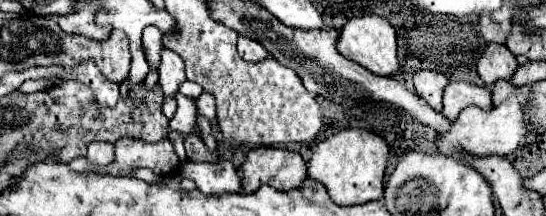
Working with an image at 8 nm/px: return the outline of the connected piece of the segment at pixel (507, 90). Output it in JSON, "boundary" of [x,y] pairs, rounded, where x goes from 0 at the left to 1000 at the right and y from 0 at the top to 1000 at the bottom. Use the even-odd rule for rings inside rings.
{"boundary":[[[908,375],[905,412],[901,412],[901,468],[919,477],[919,458],[927,458],[927,449],[934,449],[941,431],[949,431],[945,394],[934,394],[934,375]]]}

